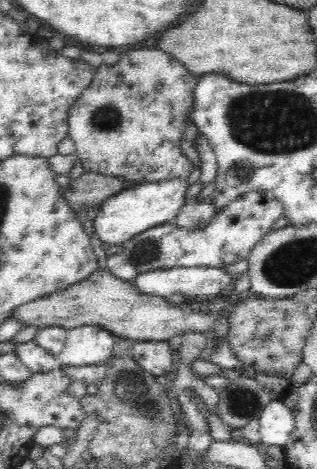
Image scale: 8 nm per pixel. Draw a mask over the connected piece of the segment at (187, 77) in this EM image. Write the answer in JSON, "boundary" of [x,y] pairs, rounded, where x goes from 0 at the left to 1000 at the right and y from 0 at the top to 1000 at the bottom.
{"boundary":[[[442,102],[391,111],[360,139],[328,134],[303,145],[287,179],[221,226],[211,249],[211,288],[233,303],[268,367],[385,375],[429,394],[517,380],[596,380],[612,356],[574,324],[571,303],[587,273],[580,258],[603,245],[615,181],[618,164],[536,113],[505,104]]]}

